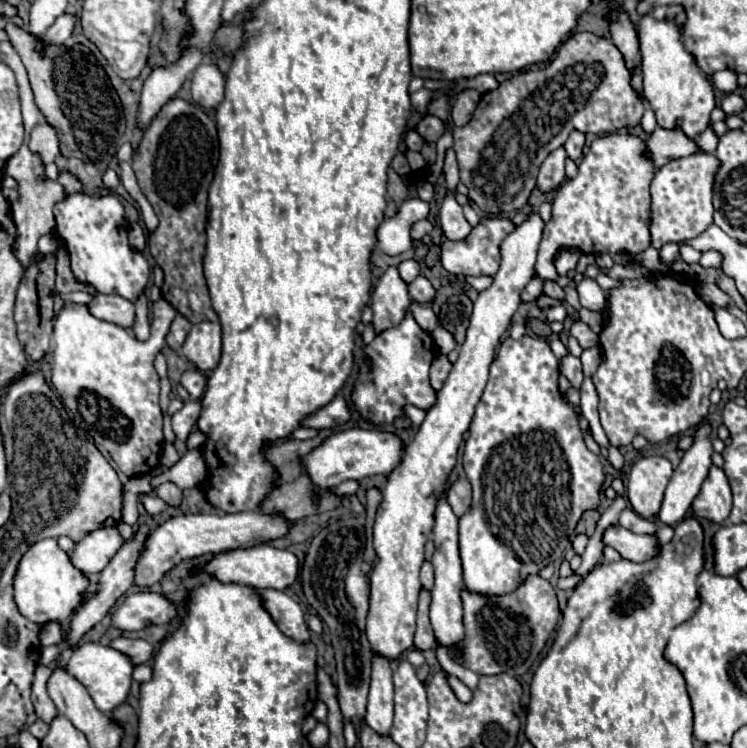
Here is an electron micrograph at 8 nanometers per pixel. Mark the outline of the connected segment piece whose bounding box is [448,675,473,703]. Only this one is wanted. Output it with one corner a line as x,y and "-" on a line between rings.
448,675
449,686
451,686
452,690
455,692
455,695
461,702
470,702
473,696
473,692
469,689
465,684
463,684
458,678
455,676

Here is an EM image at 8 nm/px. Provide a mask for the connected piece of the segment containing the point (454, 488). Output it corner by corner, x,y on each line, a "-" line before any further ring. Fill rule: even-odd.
457,478
447,488
447,500
457,516
463,516
471,506
471,484
467,478

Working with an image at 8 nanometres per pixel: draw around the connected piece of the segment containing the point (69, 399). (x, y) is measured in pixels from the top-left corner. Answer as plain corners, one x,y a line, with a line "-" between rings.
167,300
155,302
152,307
151,338
147,342
138,342
130,330
117,324
93,318
87,304
65,304
53,322
51,386
61,396
71,418
75,418
75,426
85,430
97,446
105,448
119,470
127,476
147,474
155,470
155,462
159,464
157,458
163,442
163,412
159,406
159,376
153,368
153,358
166,344
166,335
175,316
177,310

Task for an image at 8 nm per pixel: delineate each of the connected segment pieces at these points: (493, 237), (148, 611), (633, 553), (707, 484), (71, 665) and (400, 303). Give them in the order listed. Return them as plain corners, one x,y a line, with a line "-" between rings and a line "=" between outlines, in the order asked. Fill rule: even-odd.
481,218
479,226
473,228
473,232
459,242
449,242
445,240
441,244
441,264
447,272
451,274
465,274
465,276
495,276
499,268
499,244
501,240
513,232
513,224
509,220
499,220
499,218
=
137,592
127,596
115,610
111,624
119,630
141,630
149,624
167,624
175,616
169,600
155,592
=
619,524
609,526
603,532
601,542
605,546
615,548
623,558
627,558
631,562
645,562
645,560
653,558
657,554
657,546
659,546
659,540
655,536
649,536
649,534
639,536
=
717,466
709,468
709,476
701,486
701,492
693,500
693,510
699,518
725,522
731,510
731,488
721,468
=
95,642
75,648
65,670
69,676
77,678
89,690
97,710
101,710
105,714
111,714
119,704
123,704
129,694
129,688
131,688
131,672
133,672
131,660
117,650
113,650
109,646
95,644
=
395,266
387,268
383,276
377,280
371,294
375,332
397,326
409,304
411,300
407,294
407,284
399,276
399,270

